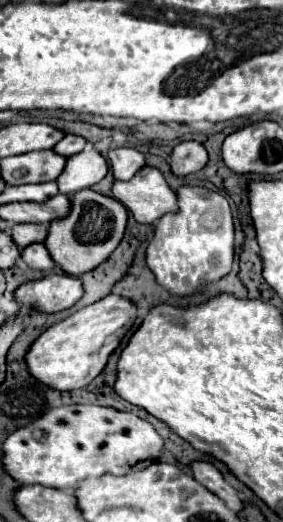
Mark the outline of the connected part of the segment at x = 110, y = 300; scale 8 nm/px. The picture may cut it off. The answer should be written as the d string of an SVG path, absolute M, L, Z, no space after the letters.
M107 295L105 299L79 309L75 315L45 329L25 353L29 373L55 391L73 391L87 387L105 367L109 355L119 345L125 331L133 325L135 307L129 299Z

